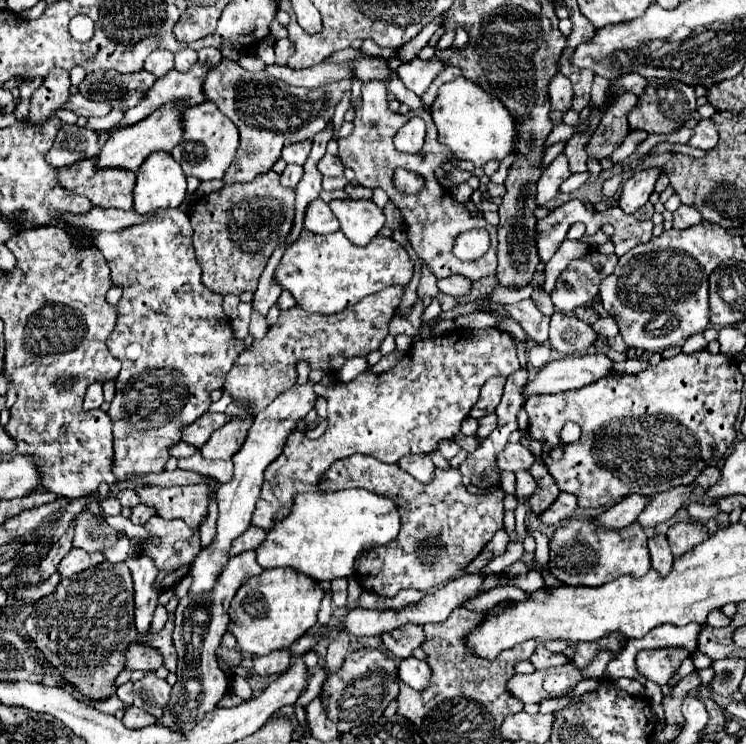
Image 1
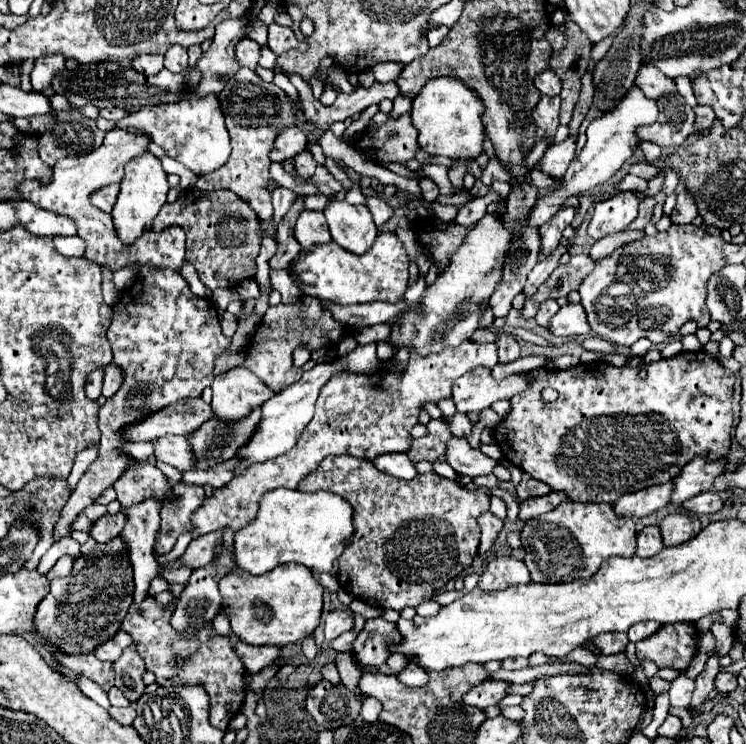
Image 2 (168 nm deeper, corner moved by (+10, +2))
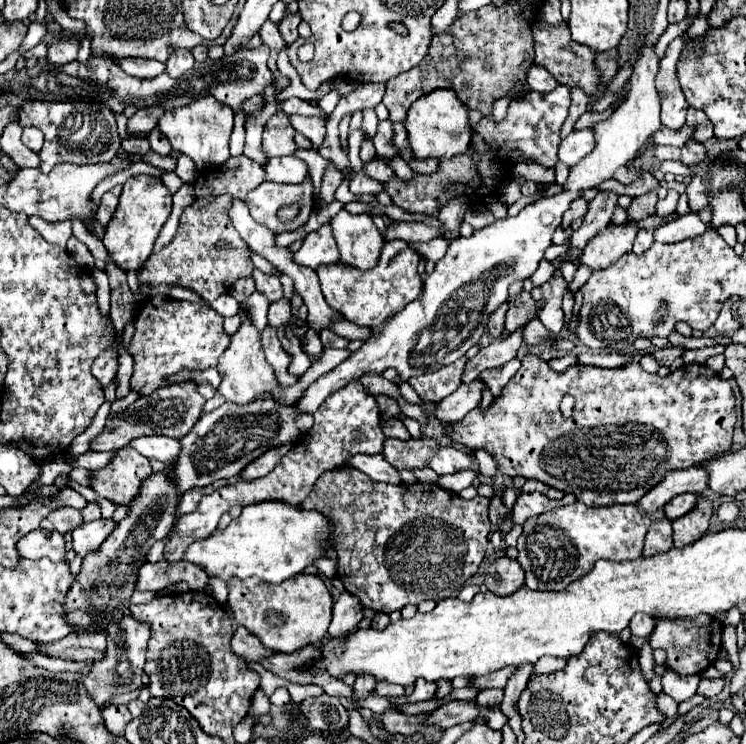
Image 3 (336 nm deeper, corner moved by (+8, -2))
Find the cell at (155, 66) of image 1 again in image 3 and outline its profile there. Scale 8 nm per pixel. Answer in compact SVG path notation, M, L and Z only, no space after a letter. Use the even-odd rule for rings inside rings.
M116 59L116 63L132 77L138 79L154 79L164 73L164 65L154 59Z

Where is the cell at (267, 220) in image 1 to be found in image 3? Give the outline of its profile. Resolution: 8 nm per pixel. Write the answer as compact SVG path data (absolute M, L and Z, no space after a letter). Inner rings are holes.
M210 195L208 199L196 199L190 207L186 207L186 211L180 215L178 233L174 239L162 247L162 251L150 255L146 267L142 267L138 273L138 283L152 287L152 297L166 297L166 289L178 285L196 291L206 301L214 301L238 279L252 273L250 249L246 243L242 243L242 239L238 239L234 227L230 227L230 203L230 195Z

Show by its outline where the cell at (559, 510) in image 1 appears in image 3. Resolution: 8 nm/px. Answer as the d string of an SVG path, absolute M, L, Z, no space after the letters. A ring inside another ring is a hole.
M522 493L512 507L510 519L512 519L512 523L524 525L526 519L530 519L530 517L538 517L544 511L550 511L550 509L560 507L560 505L570 505L574 501L576 501L576 497L572 493L566 493L564 499L560 499L560 501L552 501L542 493Z

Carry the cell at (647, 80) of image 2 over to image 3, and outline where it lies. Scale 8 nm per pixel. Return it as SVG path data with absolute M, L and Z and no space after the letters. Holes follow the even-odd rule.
M698 17L682 37L676 37L668 45L666 55L660 61L660 71L656 75L656 87L658 87L658 95L660 95L660 105L662 105L662 125L666 125L670 129L680 129L684 125L684 117L686 117L686 109L688 109L682 89L678 87L676 63L684 49L684 43L688 43L692 37L702 35L706 31L704 25L706 25L706 17Z

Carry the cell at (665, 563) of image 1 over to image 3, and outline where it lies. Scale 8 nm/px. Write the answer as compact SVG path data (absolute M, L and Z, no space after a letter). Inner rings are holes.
M658 519L650 525L648 535L646 535L646 543L644 543L644 555L652 557L658 553L666 553L668 549L672 549L672 523L668 519Z

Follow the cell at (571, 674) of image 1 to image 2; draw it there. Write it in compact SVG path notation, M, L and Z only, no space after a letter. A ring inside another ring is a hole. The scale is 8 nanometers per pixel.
M494 679L484 681L476 687L472 687L472 691L468 691L468 695L464 695L464 703L480 707L480 709L498 705L508 695L510 685L512 685L510 681L494 681Z

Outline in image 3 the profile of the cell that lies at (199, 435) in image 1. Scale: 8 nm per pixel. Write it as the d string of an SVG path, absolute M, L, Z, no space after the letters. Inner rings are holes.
M192 381L156 389L154 393L144 395L128 405L122 413L110 415L106 419L104 431L90 441L90 451L116 451L142 435L166 435L172 439L182 439L182 435L190 433L194 423L200 419L204 401L206 399L196 391L196 385Z

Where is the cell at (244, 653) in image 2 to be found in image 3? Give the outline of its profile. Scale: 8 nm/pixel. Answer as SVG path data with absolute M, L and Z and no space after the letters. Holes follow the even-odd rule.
M236 627L234 635L232 635L232 651L240 657L244 657L246 661L258 661L266 655L272 655L270 649L266 649L260 639L256 635L252 635L246 627Z

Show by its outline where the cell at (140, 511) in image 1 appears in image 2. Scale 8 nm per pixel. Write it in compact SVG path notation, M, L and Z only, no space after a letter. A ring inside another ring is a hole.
M120 511L116 515L104 515L102 519L98 519L98 523L92 527L90 535L98 541L98 543L108 543L110 539L114 539L126 525L128 517Z

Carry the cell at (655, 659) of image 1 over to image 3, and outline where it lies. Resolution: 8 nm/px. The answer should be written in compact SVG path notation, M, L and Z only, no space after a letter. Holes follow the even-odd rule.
M700 615L698 619L660 619L652 631L650 645L654 649L664 649L668 655L666 665L678 671L680 675L698 675L706 671L716 659L722 649L722 625L716 617Z

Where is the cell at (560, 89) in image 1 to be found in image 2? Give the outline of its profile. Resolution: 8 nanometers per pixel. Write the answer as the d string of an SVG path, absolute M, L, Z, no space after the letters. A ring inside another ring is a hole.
M546 69L546 71L542 71L540 75L538 75L538 79L536 79L536 89L542 93L542 95L548 95L548 97L556 97L556 95L560 95L560 91L562 91L562 83L560 83L560 79L552 73L552 69Z

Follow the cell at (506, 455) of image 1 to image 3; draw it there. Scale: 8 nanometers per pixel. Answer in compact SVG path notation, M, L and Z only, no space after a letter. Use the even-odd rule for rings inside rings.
M450 445L450 447L444 447L438 453L434 453L428 467L432 467L438 475L448 475L448 473L456 473L460 469L468 469L470 463L472 461L464 451Z

